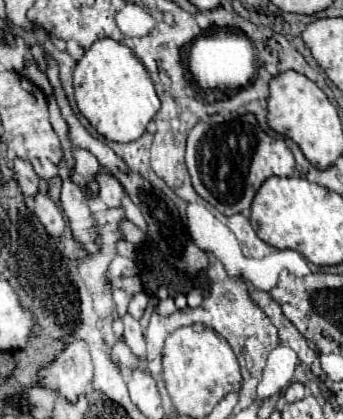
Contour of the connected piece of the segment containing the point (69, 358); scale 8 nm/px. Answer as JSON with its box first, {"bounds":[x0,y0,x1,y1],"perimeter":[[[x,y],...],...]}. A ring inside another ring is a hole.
{"bounds":[38,342,92,402],"perimeter":[[[68,342],[66,348],[38,372],[40,386],[50,388],[64,396],[68,402],[76,402],[78,396],[90,390],[92,360],[86,342]]]}

